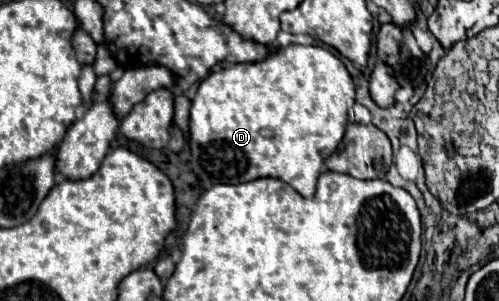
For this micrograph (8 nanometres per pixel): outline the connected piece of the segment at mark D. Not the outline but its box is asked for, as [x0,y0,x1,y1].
[189,44,355,198]

